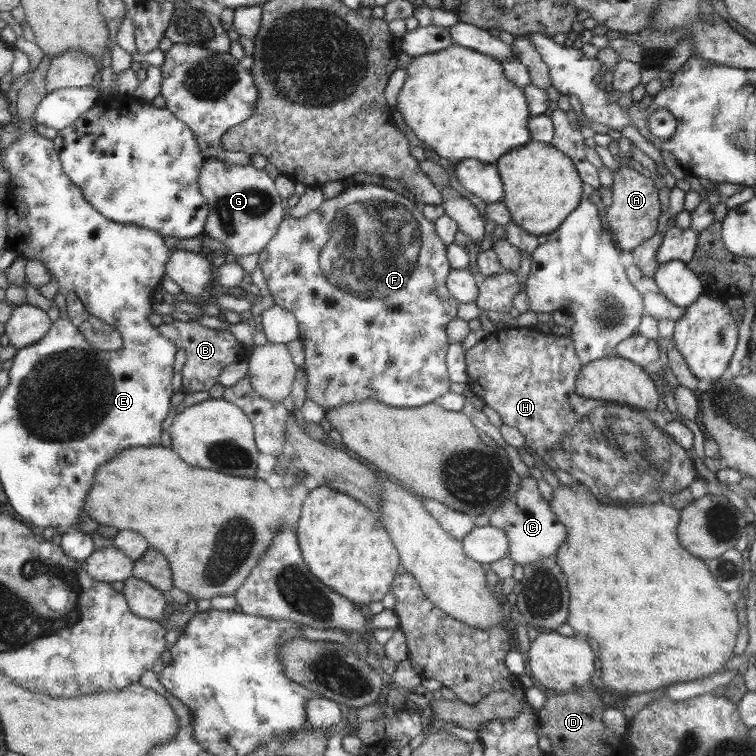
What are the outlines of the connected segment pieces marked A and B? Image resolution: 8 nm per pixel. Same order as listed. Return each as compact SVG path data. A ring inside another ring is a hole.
M619 164L612 176L612 202L606 210L608 231L615 237L620 250L628 254L656 233L657 218L662 213L657 199L658 186L652 177L647 178L625 164Z
M173 320L169 324L159 324L159 333L167 340L174 343L175 348L181 348L185 354L184 365L182 366L181 384L187 393L207 392L213 384L217 384L219 372L237 360L241 354L241 344L225 330L209 330L193 321Z

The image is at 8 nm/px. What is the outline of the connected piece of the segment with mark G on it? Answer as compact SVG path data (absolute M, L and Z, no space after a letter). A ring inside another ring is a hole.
M217 157L204 158L197 178L198 191L206 201L207 211L202 232L222 242L233 257L261 253L278 232L283 218L281 197L277 196L273 180L251 164L230 164Z

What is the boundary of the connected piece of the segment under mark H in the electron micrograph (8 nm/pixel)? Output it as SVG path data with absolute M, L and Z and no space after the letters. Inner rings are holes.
M522 325L499 331L490 329L485 338L465 351L468 376L465 384L487 408L500 416L502 424L523 435L525 447L530 448L539 462L552 471L561 469L573 474L583 485L599 492L605 504L608 500L633 505L666 502L674 493L691 484L696 470L693 470L685 450L663 430L658 416L651 411L577 394L576 379L583 365L577 357L574 343L565 335L545 334L545 331L529 330Z

